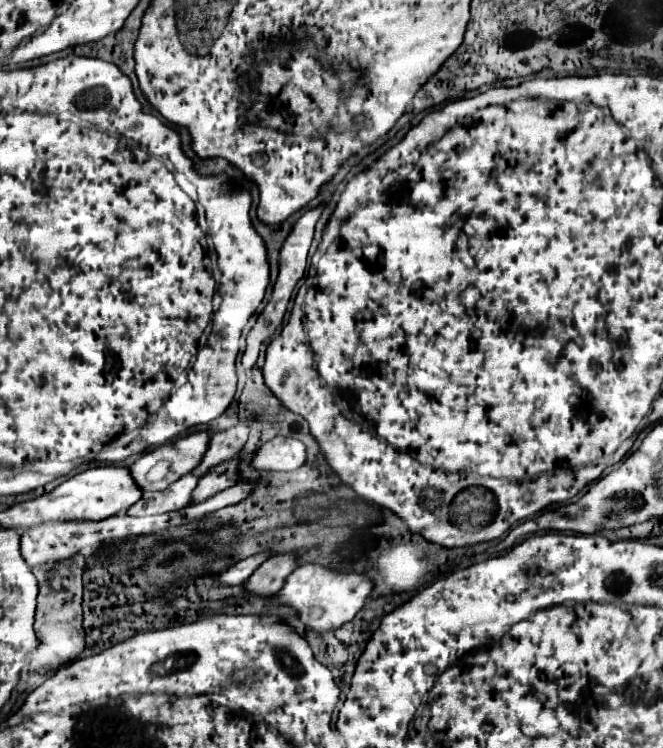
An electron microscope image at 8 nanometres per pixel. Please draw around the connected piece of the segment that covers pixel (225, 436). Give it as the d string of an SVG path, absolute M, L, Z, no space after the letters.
M240 421L236 427L232 429L226 429L226 431L220 431L220 433L214 433L210 443L208 443L208 449L204 453L204 459L200 461L198 467L192 469L192 475L196 477L202 477L206 475L212 467L224 463L226 459L232 459L236 457L246 439L248 439L248 431L250 431L250 423L248 421Z

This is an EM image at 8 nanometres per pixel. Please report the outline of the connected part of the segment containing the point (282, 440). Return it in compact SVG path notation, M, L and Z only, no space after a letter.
M274 437L256 449L250 467L256 471L294 471L304 465L306 447L292 437Z

